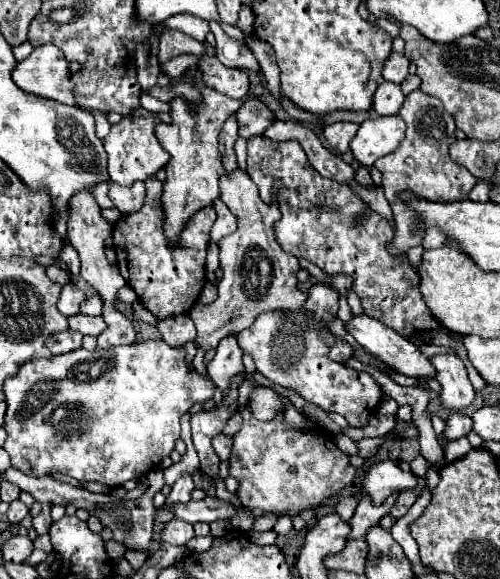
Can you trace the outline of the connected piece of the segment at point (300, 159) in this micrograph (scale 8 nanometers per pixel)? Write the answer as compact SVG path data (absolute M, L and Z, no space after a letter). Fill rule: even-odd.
M266 136L248 138L248 174L264 202L272 202L274 198L278 202L282 218L274 224L274 234L282 250L314 262L326 274L350 274L364 314L394 328L402 336L412 336L418 330L444 330L428 314L418 288L420 278L410 268L408 258L392 258L388 254L386 244L394 236L390 222L370 210L350 186L320 176L296 140L274 142ZM274 180L280 180L282 188L274 190Z

